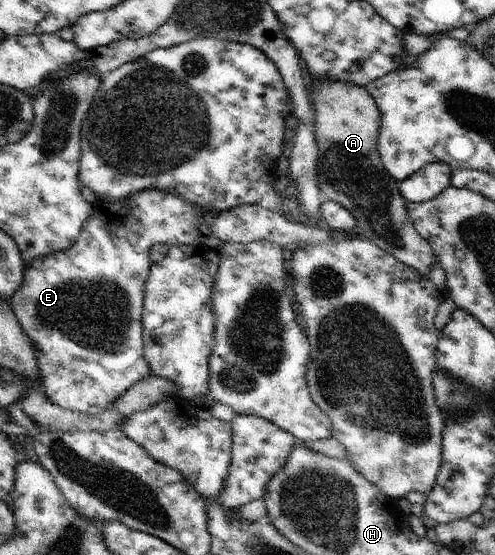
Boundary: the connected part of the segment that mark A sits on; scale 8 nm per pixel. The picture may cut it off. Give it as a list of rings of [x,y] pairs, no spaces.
[[[322,79],[311,86],[315,98],[314,135],[318,144],[316,179],[329,201],[343,205],[355,217],[359,232],[373,244],[413,267],[421,276],[430,275],[436,260],[429,243],[417,232],[406,209],[397,181],[382,165],[377,143],[381,113],[375,99],[351,83]]]

